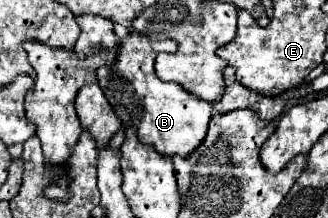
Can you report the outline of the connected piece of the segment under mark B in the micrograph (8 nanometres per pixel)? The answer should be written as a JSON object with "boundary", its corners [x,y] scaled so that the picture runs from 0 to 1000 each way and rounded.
{"boundary":[[[354,115],[348,151],[366,170],[366,225],[335,326],[299,326],[299,390],[317,417],[329,472],[348,491],[372,573],[409,573],[421,601],[421,638],[439,665],[470,674],[500,720],[555,720],[567,729],[616,638],[628,628],[634,564],[646,537],[646,491],[634,463],[604,454],[585,427],[567,427],[543,381],[500,381],[470,335],[470,271],[488,234],[530,243],[537,197],[524,179],[506,188],[457,188],[439,161],[421,161],[402,124]]]}

